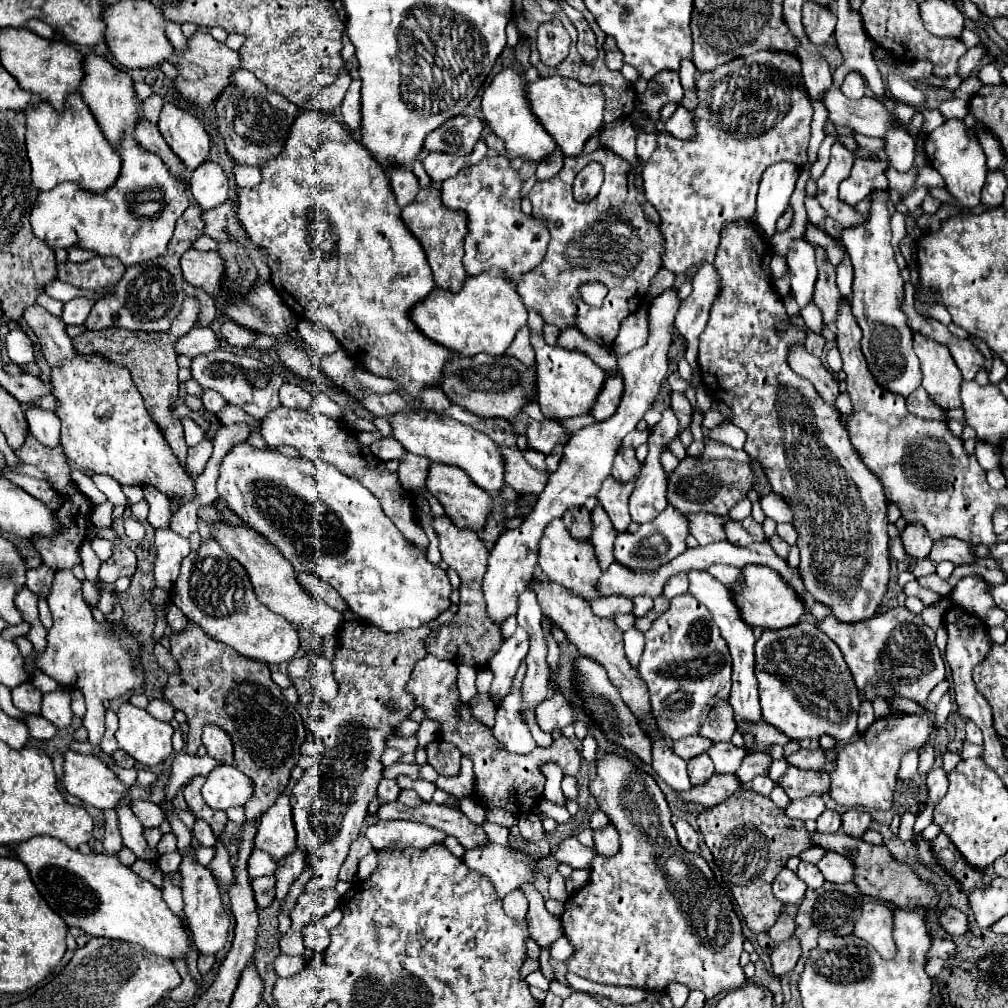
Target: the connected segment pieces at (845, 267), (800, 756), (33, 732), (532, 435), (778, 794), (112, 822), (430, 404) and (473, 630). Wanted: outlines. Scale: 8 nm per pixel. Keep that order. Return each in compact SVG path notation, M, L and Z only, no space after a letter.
M844 257L844 261L836 269L836 285L844 297L852 295L852 281L854 281L854 267L850 259Z
M800 749L794 755L790 755L786 761L800 769L822 769L826 765L826 751L824 749L818 749L818 751Z
M26 715L24 717L24 725L28 727L30 737L40 739L40 741L52 739L58 733L58 729L52 723L48 723L48 719L44 719L42 715Z
M556 419L528 421L526 437L528 437L528 445L542 453L552 451L554 447L566 447L570 439L566 427Z
M775 786L775 788L770 793L769 797L772 799L772 801L774 801L777 807L780 807L782 809L786 809L791 802L791 799L787 796L785 791L779 786Z
M104 811L106 817L106 831L104 831L104 849L110 855L118 855L124 849L122 843L122 835L118 829L118 819L116 819L116 811Z
M430 387L430 389L424 389L422 395L422 407L424 409L430 409L430 411L436 411L436 413L444 413L448 407L452 407L452 401L442 393L440 387Z
M448 517L434 519L432 525L440 537L442 561L458 571L458 575L462 579L462 587L460 587L460 603L458 603L456 619L452 619L452 623L448 627L440 627L438 633L432 633L428 637L428 653L436 655L438 659L452 661L456 665L466 663L470 667L488 667L490 659L498 653L500 645L504 643L500 625L496 625L488 617L484 595L482 595L482 579L488 569L490 549L484 545L484 541L476 533L458 529Z

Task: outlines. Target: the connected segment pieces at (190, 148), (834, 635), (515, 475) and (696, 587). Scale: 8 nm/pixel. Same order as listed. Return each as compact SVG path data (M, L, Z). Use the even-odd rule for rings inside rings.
M164 103L158 119L158 129L172 151L184 161L188 171L202 165L210 151L210 135L204 125L174 103Z
M806 591L798 593L798 599L804 603L804 617L816 623L820 631L828 633L830 639L836 641L852 671L852 677L856 679L856 685L860 691L864 691L866 699L872 701L876 695L888 699L892 693L898 693L916 703L924 703L928 693L946 677L940 649L934 643L934 629L926 627L920 615L908 611L906 607L894 607L882 615L874 615L872 619L858 623L844 623L832 615L818 621L814 619L804 595Z
M504 449L504 455L508 455L508 485L514 491L528 495L538 495L544 491L550 477L548 471L538 471L518 451Z
M690 571L688 577L690 577L688 591L692 591L692 595L696 595L696 599L700 599L700 603L704 603L710 609L710 613L714 617L714 623L720 627L720 633L730 647L730 655L732 655L730 703L734 707L736 723L738 723L738 727L756 725L762 719L762 711L760 711L760 701L758 701L758 681L756 681L756 675L754 675L754 643L756 643L756 639L752 635L752 629L740 619L740 615L736 611L736 605L730 599L728 587L724 587L708 571Z

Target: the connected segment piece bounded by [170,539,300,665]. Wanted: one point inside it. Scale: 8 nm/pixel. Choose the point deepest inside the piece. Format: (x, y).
(213, 589)

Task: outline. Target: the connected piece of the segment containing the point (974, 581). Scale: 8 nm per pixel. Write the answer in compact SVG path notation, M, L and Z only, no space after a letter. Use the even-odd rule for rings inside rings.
M980 575L962 577L952 591L952 601L954 605L964 607L964 611L980 619L986 619L986 615L998 607L992 599L990 583L984 581Z

